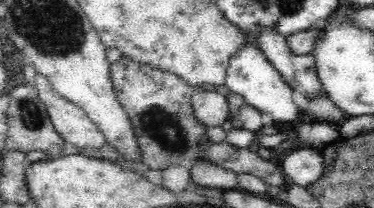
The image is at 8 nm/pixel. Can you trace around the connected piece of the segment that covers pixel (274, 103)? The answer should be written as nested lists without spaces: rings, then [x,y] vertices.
[[[247,43],[239,47],[239,50],[231,56],[225,84],[232,93],[240,95],[244,103],[258,109],[262,114],[270,114],[274,125],[281,130],[294,129],[295,125],[302,122],[298,118],[298,107],[292,101],[293,90],[265,58],[265,55]]]

